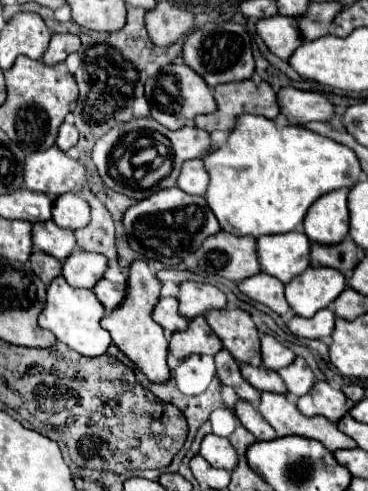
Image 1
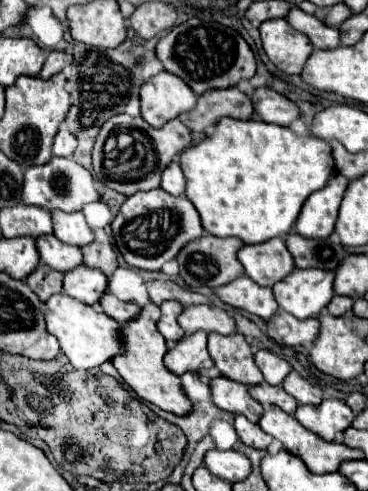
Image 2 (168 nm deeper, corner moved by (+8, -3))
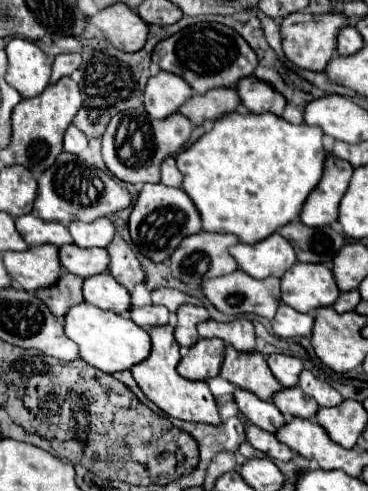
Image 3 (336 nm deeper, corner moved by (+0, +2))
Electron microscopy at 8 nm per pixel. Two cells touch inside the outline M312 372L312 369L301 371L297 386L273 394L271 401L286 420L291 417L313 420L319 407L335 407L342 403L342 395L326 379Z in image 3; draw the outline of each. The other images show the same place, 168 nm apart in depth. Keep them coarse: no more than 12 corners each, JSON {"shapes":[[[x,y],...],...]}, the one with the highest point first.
{"shapes":[[[312,369],[301,371],[297,387],[319,407],[335,407],[342,395]],[[297,386],[277,390],[271,401],[286,420],[313,420],[314,398]]]}

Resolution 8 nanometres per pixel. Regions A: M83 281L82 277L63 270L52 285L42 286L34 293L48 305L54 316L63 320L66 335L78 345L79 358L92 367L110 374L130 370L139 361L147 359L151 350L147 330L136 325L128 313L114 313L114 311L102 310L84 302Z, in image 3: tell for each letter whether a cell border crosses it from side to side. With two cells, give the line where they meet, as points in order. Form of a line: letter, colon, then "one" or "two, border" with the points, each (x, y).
A: two, border (83, 302), (72, 304), (63, 314), (62, 318)

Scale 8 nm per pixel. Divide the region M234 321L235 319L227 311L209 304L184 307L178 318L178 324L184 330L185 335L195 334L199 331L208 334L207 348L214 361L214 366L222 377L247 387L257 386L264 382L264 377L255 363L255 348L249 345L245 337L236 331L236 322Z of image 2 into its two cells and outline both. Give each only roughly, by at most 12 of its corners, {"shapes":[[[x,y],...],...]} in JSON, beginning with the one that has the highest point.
{"shapes":[[[214,305],[184,307],[185,335],[236,332],[235,319]],[[237,331],[208,334],[222,377],[247,387],[264,382],[254,346]]]}

